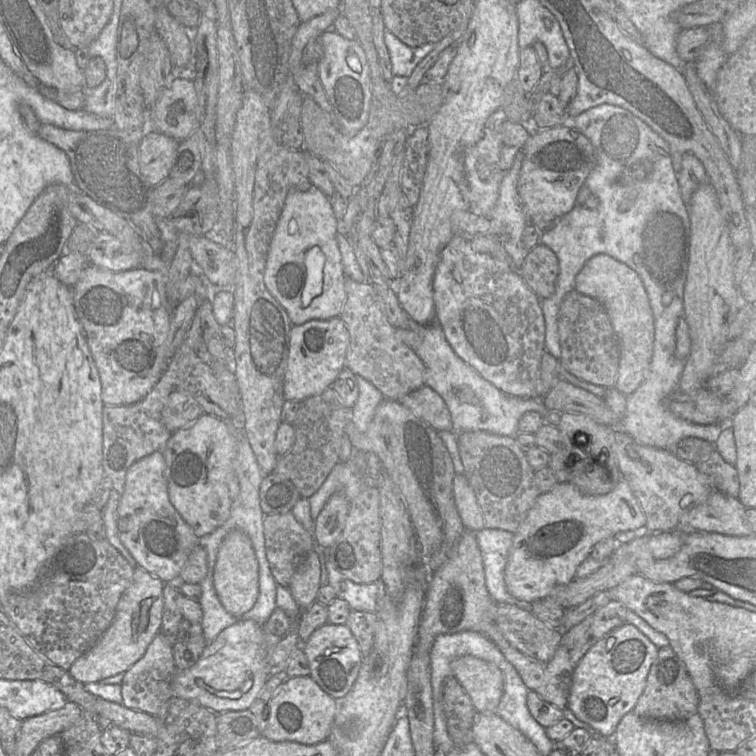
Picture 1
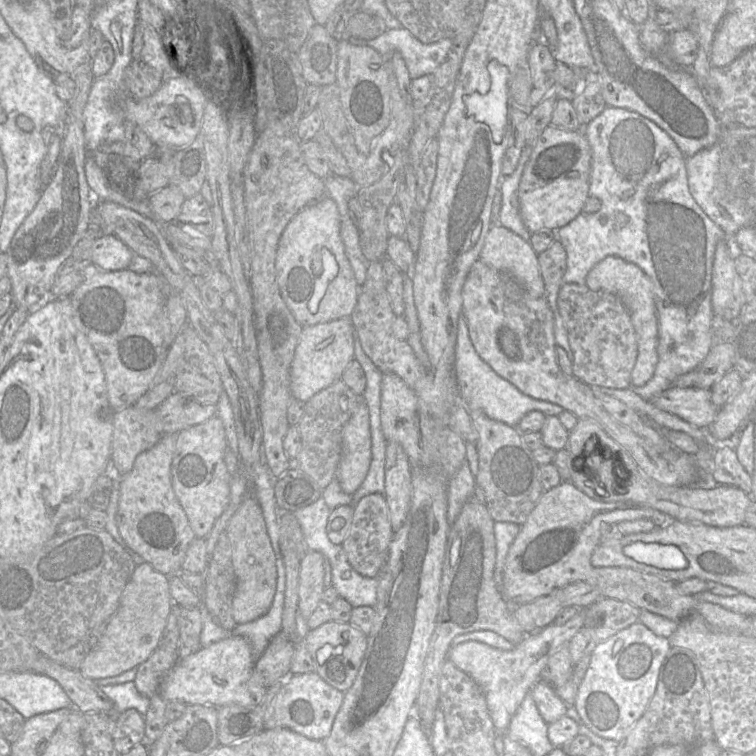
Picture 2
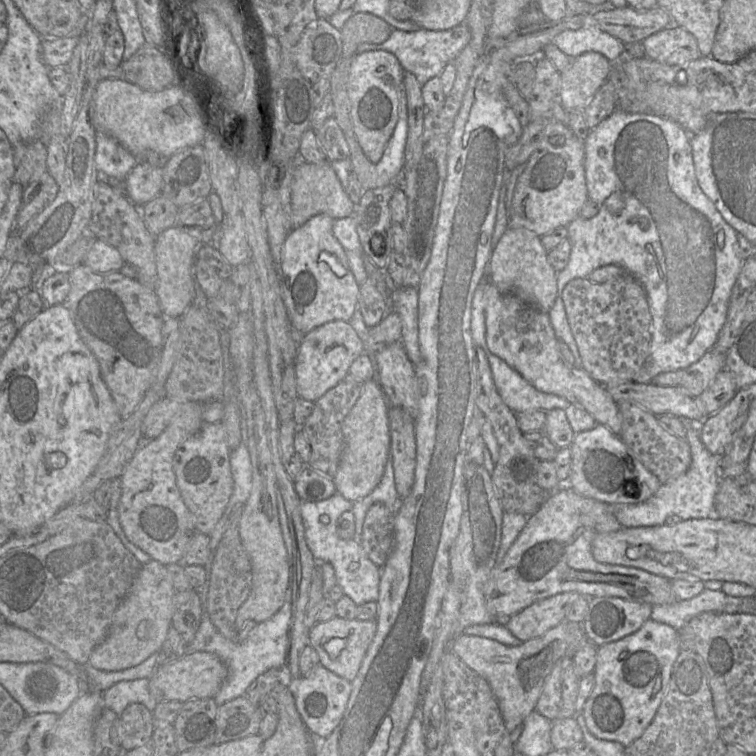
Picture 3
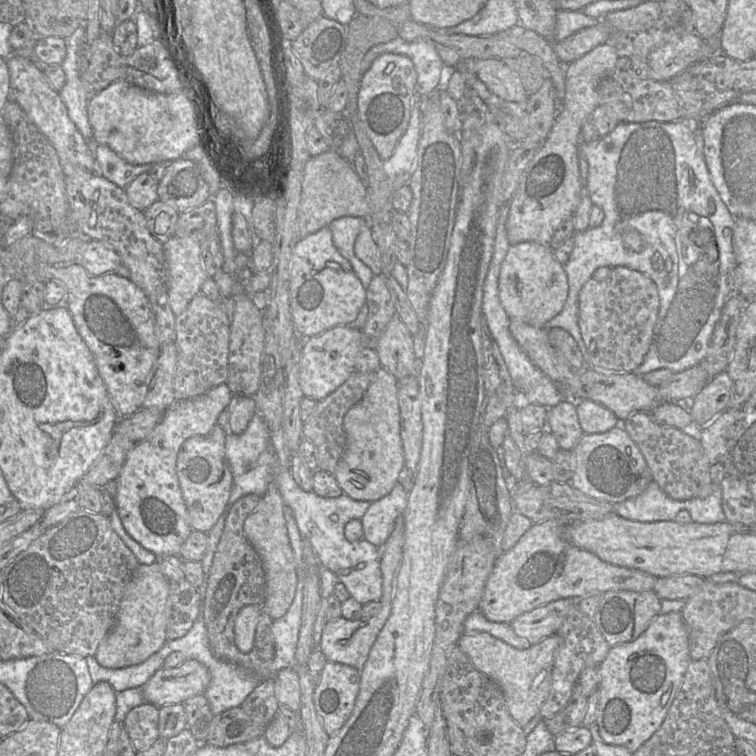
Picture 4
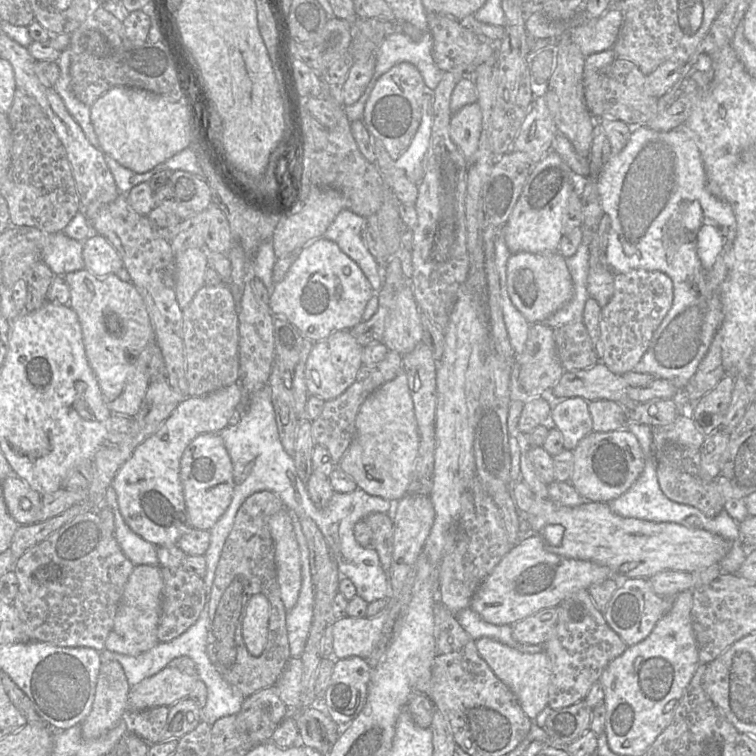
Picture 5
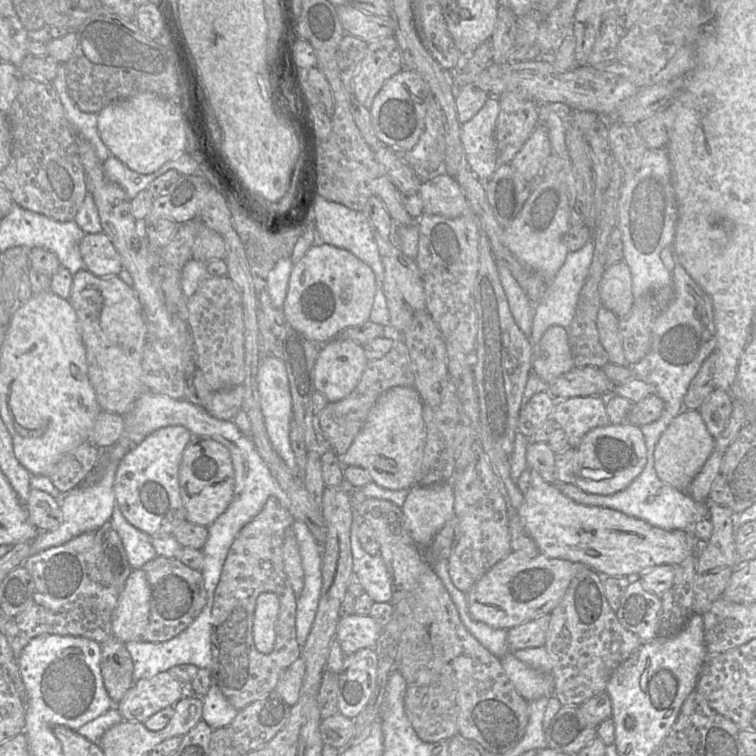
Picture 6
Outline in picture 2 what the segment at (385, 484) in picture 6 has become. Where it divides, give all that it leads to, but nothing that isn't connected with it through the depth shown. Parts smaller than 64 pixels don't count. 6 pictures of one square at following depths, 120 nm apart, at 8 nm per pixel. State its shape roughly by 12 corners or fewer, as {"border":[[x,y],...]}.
{"border":[[361,401],[343,430],[336,472],[353,495],[371,462],[367,405]]}

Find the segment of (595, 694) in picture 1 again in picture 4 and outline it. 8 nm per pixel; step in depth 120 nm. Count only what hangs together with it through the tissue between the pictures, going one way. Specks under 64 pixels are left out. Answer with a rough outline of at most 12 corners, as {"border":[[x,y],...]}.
{"border":[[681,612],[659,614],[599,666],[595,725],[636,752],[688,665]]}

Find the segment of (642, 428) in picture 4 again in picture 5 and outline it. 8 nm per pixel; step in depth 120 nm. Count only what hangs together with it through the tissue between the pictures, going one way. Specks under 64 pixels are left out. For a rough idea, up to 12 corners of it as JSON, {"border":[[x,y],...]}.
{"border":[[653,428],[660,489],[709,517],[724,509],[716,481],[702,476],[700,449]]}

